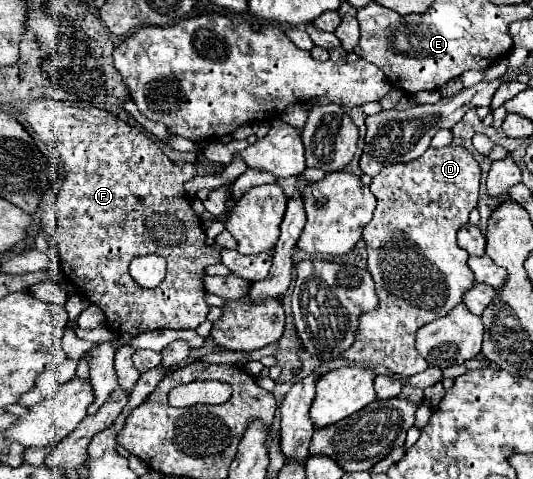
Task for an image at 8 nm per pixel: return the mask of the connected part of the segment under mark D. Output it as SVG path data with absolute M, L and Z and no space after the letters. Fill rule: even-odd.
M429 147L419 159L405 165L387 165L377 177L373 177L369 189L377 197L377 207L371 223L363 231L363 239L369 251L369 273L377 285L379 309L359 319L359 339L343 353L345 359L355 361L357 365L385 369L397 377L411 377L429 367L415 349L417 329L447 315L475 285L473 271L467 267L469 255L457 245L457 231L469 221L469 211L477 207L479 177L481 171L477 161L463 147Z

